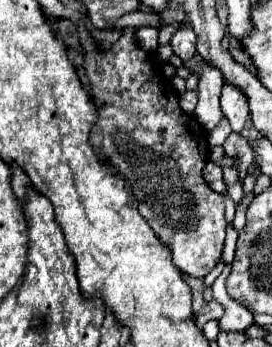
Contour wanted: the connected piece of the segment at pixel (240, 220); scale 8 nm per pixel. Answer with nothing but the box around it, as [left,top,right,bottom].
[233,192,253,233]

